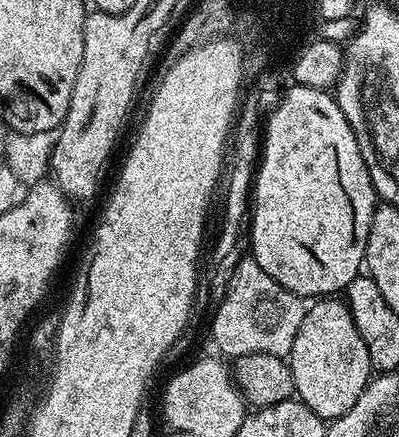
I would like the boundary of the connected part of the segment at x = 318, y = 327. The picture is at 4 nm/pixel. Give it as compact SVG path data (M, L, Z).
M336 296L313 301L305 309L302 324L298 324L298 336L294 336L294 348L286 361L294 376L295 397L325 420L350 412L354 400L362 396L374 374L366 340L362 340L354 324L348 303Z

